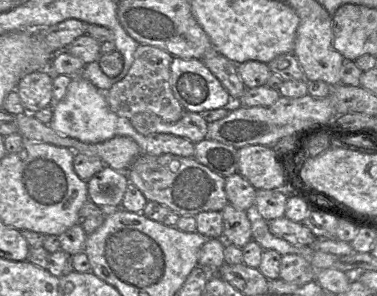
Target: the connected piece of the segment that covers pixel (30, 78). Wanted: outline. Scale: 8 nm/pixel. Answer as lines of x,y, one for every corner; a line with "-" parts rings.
36,71
24,76
16,90
25,114
32,114
48,106
53,106
53,74
50,71

